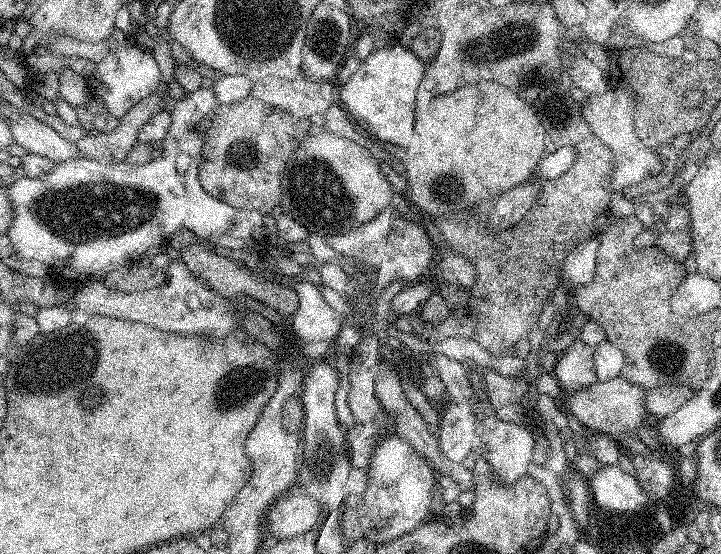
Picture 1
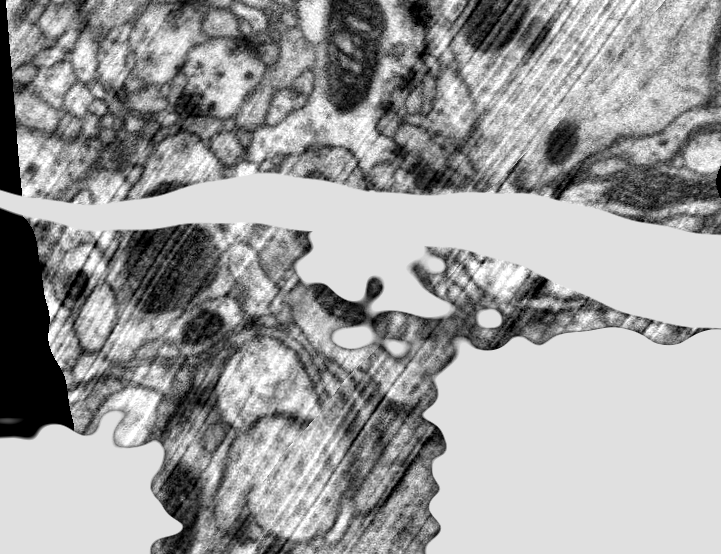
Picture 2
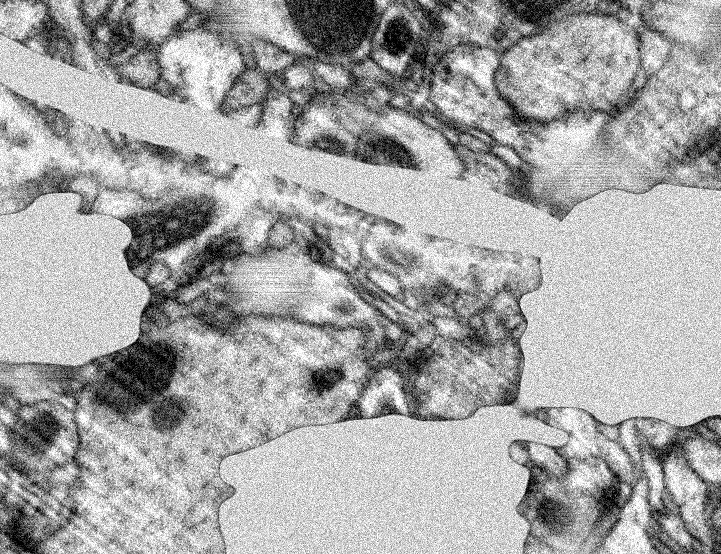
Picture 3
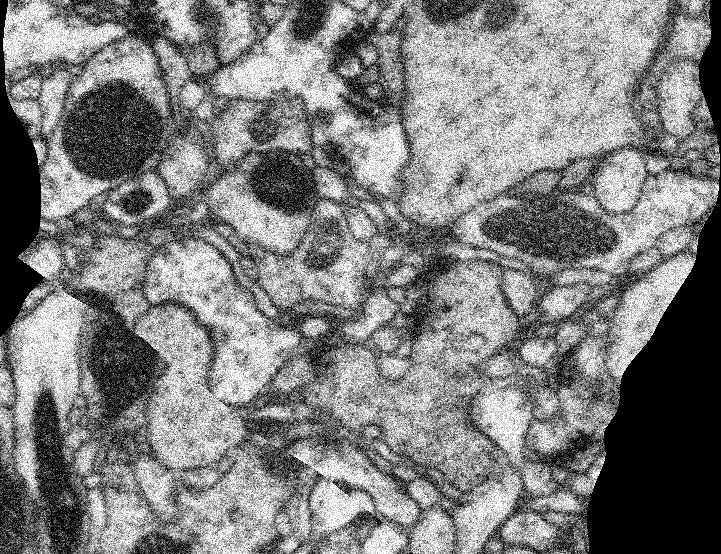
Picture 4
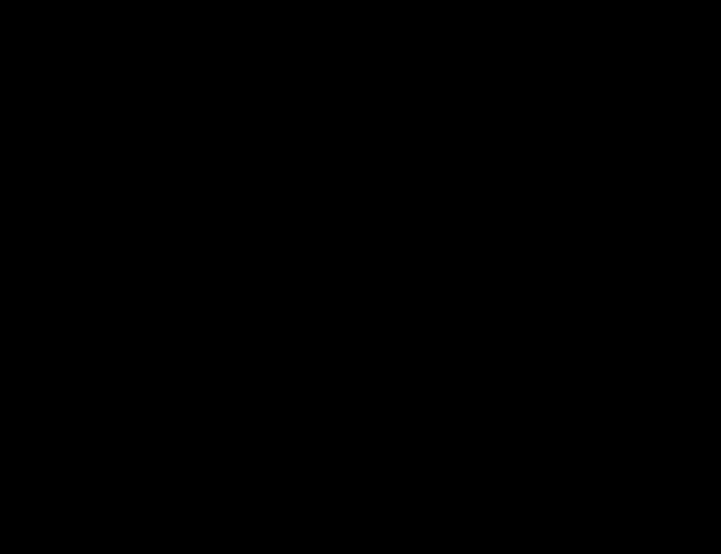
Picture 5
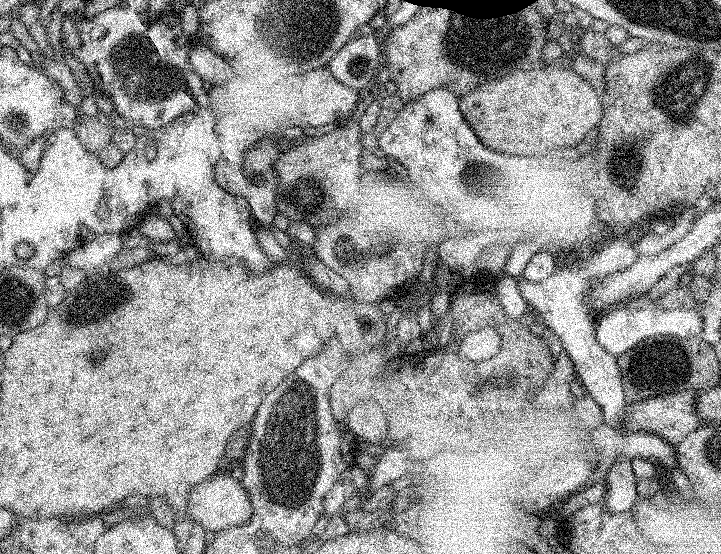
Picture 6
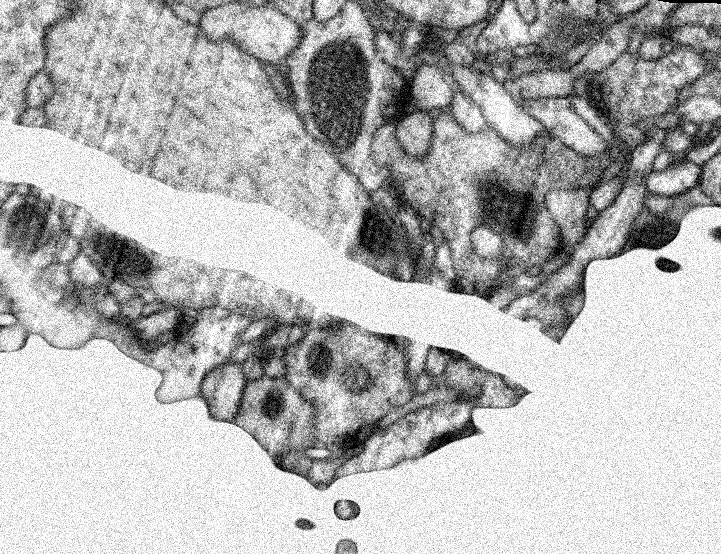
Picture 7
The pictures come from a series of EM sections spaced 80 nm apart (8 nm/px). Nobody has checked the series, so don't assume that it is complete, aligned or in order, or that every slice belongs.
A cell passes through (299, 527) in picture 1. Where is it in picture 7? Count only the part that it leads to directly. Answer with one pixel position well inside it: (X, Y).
(266, 35)

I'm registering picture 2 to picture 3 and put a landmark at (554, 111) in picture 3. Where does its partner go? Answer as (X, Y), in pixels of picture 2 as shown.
(333, 448)

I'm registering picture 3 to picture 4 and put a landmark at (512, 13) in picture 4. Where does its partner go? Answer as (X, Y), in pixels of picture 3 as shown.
(170, 426)

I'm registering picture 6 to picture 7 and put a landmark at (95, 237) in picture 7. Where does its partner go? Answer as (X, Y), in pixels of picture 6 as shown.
(84, 310)

